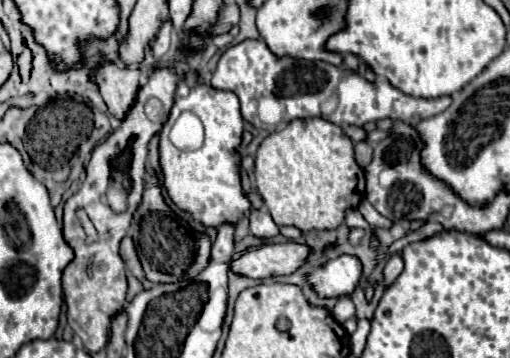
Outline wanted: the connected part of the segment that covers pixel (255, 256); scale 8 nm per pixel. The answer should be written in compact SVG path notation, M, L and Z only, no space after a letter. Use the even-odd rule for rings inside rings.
M285 242L285 244L263 244L259 248L247 250L239 260L233 262L237 274L249 278L269 278L281 274L293 274L301 268L311 254L307 244Z

